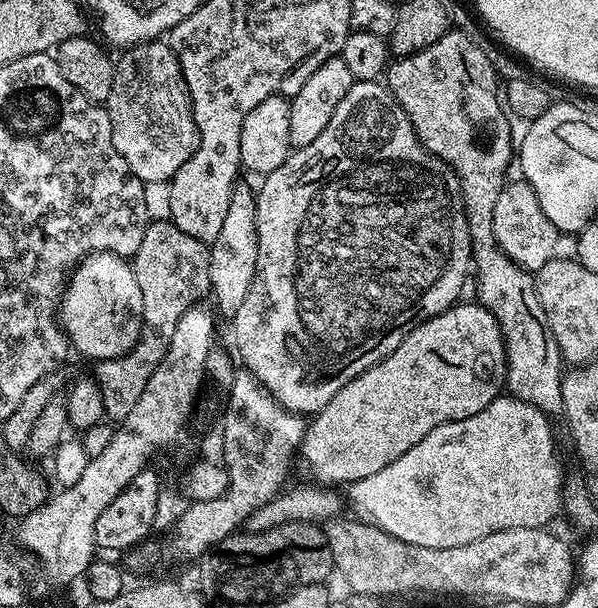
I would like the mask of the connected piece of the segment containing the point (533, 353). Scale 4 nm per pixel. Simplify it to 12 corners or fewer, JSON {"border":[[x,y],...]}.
{"border":[[454,28],[384,82],[452,167],[476,298],[506,337],[505,389],[563,413],[534,274],[499,248],[516,158],[500,75]]}

